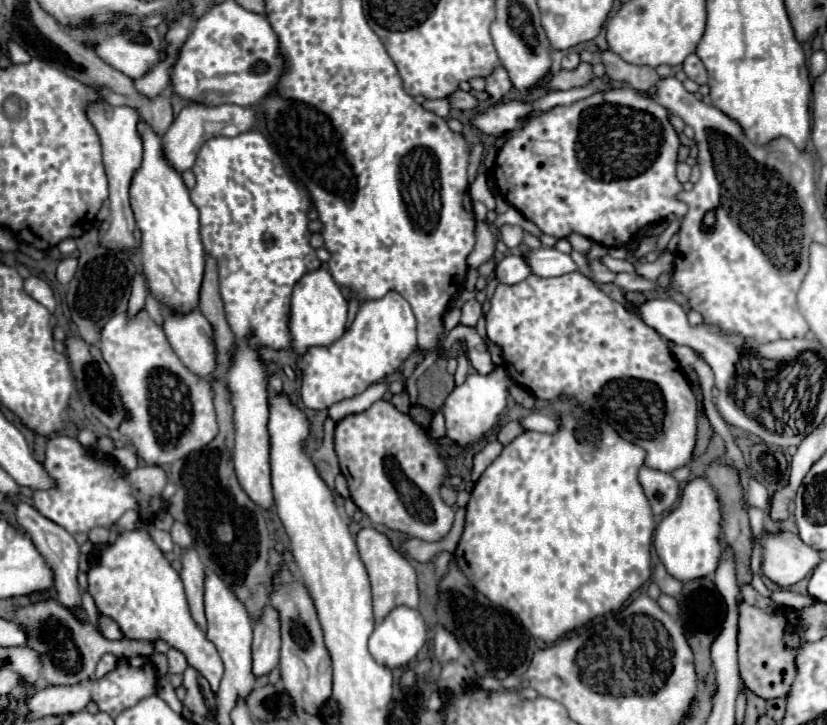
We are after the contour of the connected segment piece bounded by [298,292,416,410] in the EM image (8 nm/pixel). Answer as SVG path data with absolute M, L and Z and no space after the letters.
M388 292L380 300L362 302L352 328L330 346L310 348L300 358L302 370L302 402L312 410L326 410L334 402L352 398L364 392L370 384L398 370L400 360L404 362L416 348L416 318L408 302Z

